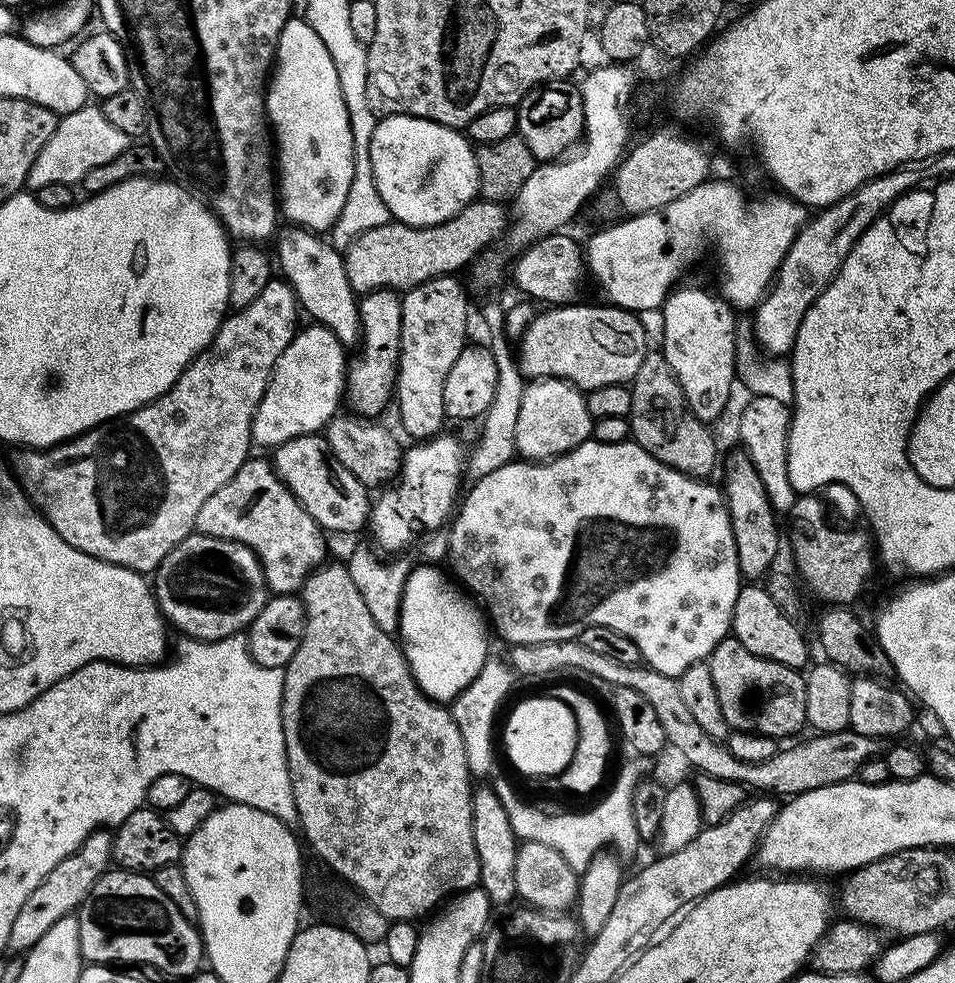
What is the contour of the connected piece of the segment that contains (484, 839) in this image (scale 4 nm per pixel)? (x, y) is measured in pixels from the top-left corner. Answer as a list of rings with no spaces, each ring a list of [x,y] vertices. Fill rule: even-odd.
[[[491,786],[477,787],[472,793],[472,829],[474,830],[474,846],[478,850],[479,887],[484,889],[484,893],[493,906],[508,904],[511,900],[515,901],[517,894],[514,882],[514,862],[518,839],[513,827],[510,826],[505,807],[502,806]]]

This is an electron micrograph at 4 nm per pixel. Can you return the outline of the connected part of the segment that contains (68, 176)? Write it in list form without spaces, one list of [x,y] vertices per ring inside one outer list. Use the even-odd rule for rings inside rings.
[[[89,102],[84,107],[57,119],[54,134],[50,134],[46,146],[38,150],[34,166],[30,166],[30,174],[26,181],[29,189],[35,190],[55,184],[79,185],[86,178],[86,174],[90,174],[90,170],[94,170],[96,166],[103,166],[106,162],[118,158],[118,154],[128,151],[130,138],[107,120],[103,107],[96,105],[95,108],[94,104]]]

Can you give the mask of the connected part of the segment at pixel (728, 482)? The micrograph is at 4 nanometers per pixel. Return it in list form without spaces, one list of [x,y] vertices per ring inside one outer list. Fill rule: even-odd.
[[[746,451],[732,452],[725,460],[723,457],[722,472],[723,468],[722,491],[734,530],[740,575],[748,582],[763,581],[776,564],[774,562],[780,552],[780,540],[782,544],[782,528],[776,525],[777,513],[773,511],[766,486],[763,485],[762,478],[759,477],[758,470],[755,469],[754,462]]]

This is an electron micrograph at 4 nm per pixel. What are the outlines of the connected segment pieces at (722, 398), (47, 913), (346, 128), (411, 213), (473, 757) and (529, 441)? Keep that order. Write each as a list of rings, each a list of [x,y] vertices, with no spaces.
[[[685,283],[668,293],[662,305],[664,312],[664,345],[662,351],[666,362],[670,362],[670,370],[674,370],[674,378],[678,378],[678,386],[682,386],[682,394],[686,394],[686,402],[690,410],[703,424],[711,425],[728,408],[728,399],[732,396],[732,383],[737,383],[736,374],[736,321],[737,313],[723,296],[715,291],[707,292],[696,284]]]
[[[108,830],[91,832],[86,842],[82,842],[82,846],[74,850],[74,854],[58,862],[58,866],[54,866],[54,870],[50,870],[50,874],[46,874],[46,878],[38,882],[38,890],[34,890],[34,894],[30,894],[26,902],[22,902],[22,910],[18,910],[14,926],[10,926],[7,946],[9,953],[27,953],[28,949],[38,942],[38,938],[42,938],[42,934],[46,934],[46,930],[50,930],[50,926],[58,922],[58,918],[66,918],[79,909],[96,884],[96,880],[102,878],[113,863],[112,837],[113,833]]]
[[[290,18],[280,35],[280,41],[276,47],[274,71],[270,76],[270,83],[266,88],[266,115],[274,133],[274,152],[278,157],[278,200],[282,205],[282,216],[285,221],[291,222],[295,227],[307,228],[309,232],[324,234],[332,227],[332,223],[338,218],[342,206],[346,206],[346,194],[350,190],[350,182],[354,178],[354,138],[350,130],[350,118],[346,110],[346,102],[342,98],[342,86],[338,86],[338,70],[334,70],[334,58],[330,58],[330,50],[322,43],[322,38],[314,34],[314,30],[303,18]]]
[[[412,115],[381,117],[370,144],[371,169],[389,215],[415,228],[429,228],[456,217],[479,195],[475,147],[459,130]]]
[[[490,656],[474,682],[452,702],[450,711],[462,734],[463,745],[466,746],[467,768],[473,779],[480,780],[492,770],[494,746],[491,730],[494,716],[514,682],[516,682],[516,675],[512,666],[505,661],[503,663],[496,656]]]
[[[533,380],[525,387],[522,406],[518,409],[518,427],[514,430],[516,456],[528,462],[553,460],[592,439],[593,423],[594,417],[587,408],[587,395],[569,380]]]

